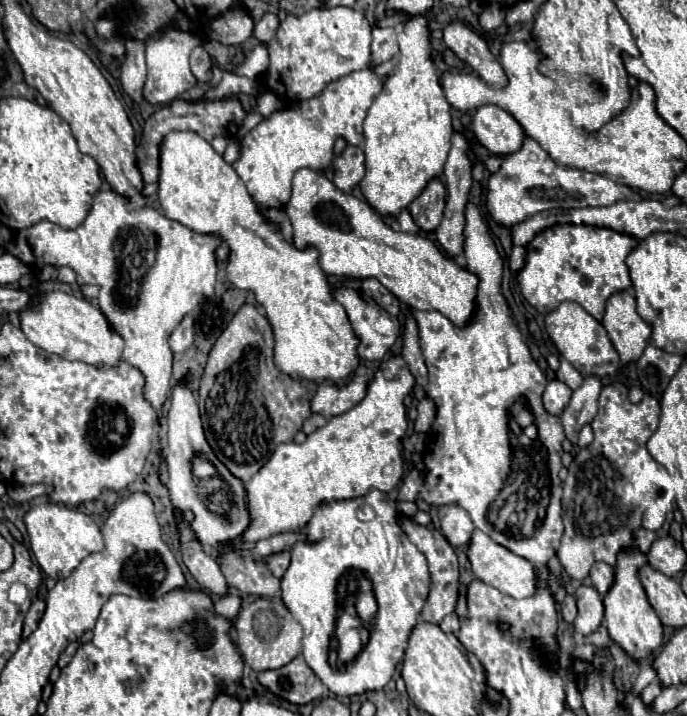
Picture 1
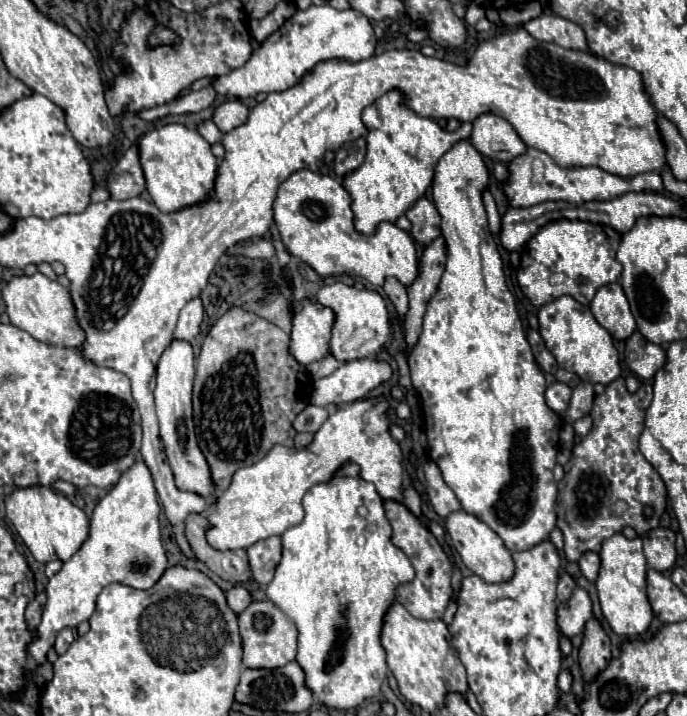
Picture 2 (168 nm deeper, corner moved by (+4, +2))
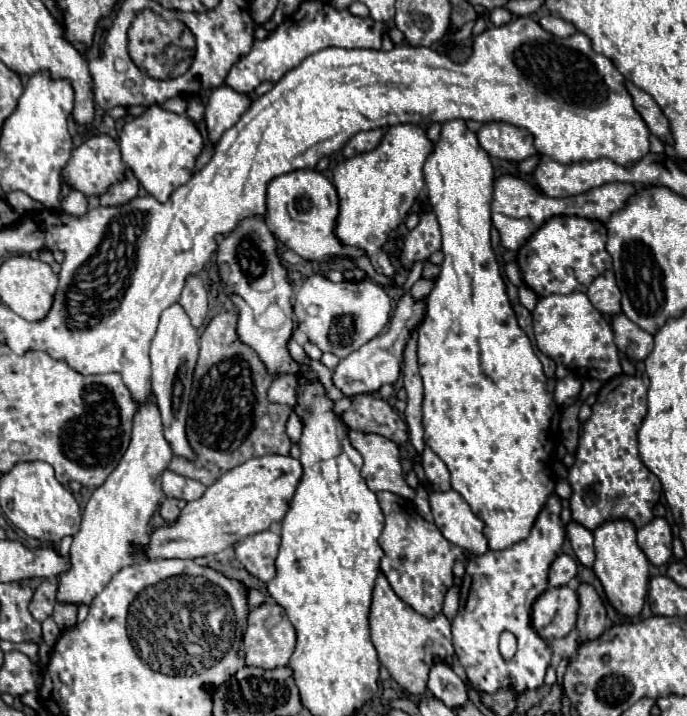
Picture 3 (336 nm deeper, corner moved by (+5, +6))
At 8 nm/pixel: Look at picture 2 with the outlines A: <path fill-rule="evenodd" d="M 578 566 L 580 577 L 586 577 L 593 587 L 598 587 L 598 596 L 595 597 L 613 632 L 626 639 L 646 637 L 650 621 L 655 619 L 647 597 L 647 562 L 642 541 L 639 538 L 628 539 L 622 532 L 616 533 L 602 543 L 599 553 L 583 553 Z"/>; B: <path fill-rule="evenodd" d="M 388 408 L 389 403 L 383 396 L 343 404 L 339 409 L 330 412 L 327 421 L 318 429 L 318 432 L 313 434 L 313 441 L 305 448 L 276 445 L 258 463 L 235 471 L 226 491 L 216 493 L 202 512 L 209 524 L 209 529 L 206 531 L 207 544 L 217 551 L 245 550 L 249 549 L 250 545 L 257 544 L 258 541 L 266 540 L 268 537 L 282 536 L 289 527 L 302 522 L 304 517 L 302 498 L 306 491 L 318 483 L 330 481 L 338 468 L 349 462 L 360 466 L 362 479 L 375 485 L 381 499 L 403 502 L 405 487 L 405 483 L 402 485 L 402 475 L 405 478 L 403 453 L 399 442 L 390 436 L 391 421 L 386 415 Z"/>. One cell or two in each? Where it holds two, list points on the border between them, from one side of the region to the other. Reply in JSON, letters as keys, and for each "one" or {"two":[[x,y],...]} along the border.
{"A":{"two":[[599,553],[599,570],[595,581],[592,583]]},"B":"one"}

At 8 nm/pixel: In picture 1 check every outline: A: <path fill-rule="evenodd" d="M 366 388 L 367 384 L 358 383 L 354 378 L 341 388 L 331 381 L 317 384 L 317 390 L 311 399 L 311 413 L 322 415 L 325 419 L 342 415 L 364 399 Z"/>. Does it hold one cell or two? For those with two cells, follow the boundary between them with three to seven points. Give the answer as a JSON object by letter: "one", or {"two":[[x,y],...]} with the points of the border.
{"A":"one"}

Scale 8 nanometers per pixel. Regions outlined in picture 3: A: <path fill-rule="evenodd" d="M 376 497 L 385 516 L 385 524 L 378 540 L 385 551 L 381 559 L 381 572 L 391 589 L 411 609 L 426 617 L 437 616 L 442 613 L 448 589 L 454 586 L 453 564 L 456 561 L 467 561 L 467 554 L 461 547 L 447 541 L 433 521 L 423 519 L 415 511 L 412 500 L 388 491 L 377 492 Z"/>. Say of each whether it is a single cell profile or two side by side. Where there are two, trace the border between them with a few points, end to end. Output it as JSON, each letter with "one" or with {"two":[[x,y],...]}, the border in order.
{"A":"one"}

